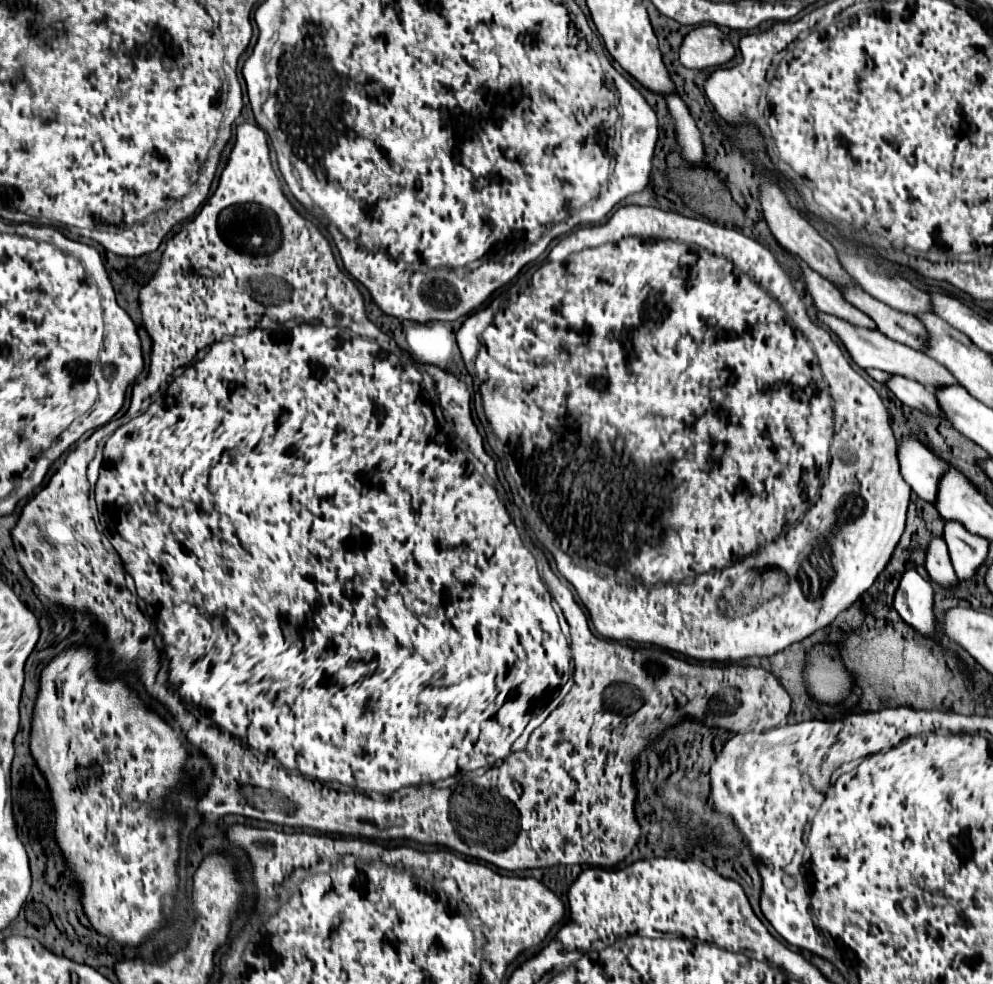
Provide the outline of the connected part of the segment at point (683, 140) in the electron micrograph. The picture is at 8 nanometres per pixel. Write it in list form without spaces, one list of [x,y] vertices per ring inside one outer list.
[[[670,95],[666,97],[668,109],[676,121],[676,131],[678,131],[678,141],[680,141],[680,149],[682,149],[682,157],[692,163],[698,165],[702,163],[704,157],[704,149],[702,149],[702,135],[696,127],[696,121],[692,119],[686,103],[678,97],[678,95]]]

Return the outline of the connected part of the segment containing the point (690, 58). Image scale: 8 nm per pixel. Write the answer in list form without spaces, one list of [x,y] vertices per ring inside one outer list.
[[[716,25],[692,29],[680,45],[680,63],[688,69],[706,69],[728,63],[734,57],[734,47]]]

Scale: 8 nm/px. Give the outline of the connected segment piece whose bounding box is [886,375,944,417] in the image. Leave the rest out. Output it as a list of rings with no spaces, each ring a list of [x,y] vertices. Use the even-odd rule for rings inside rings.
[[[892,375],[892,379],[886,383],[890,387],[890,391],[908,407],[914,407],[922,413],[928,413],[928,415],[938,415],[942,417],[942,409],[934,397],[934,393],[930,389],[926,389],[924,385],[918,385],[916,381],[912,379],[906,379],[906,377],[896,377]]]

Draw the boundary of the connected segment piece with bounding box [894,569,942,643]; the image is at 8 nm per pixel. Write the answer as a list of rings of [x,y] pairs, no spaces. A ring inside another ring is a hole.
[[[908,569],[902,575],[902,581],[894,595],[894,607],[900,613],[900,617],[922,637],[942,643],[940,635],[936,635],[934,589],[914,569]]]

